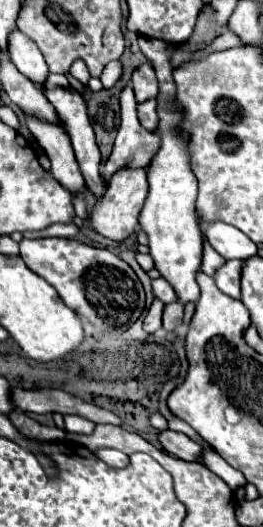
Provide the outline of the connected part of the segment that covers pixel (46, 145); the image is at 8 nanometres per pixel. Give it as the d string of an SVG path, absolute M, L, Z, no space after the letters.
M25 115L25 123L33 133L35 141L41 145L45 155L51 159L51 173L53 177L71 193L79 193L85 189L83 175L75 161L75 153L71 149L71 141L63 127L57 123L49 123L37 119L35 115Z

